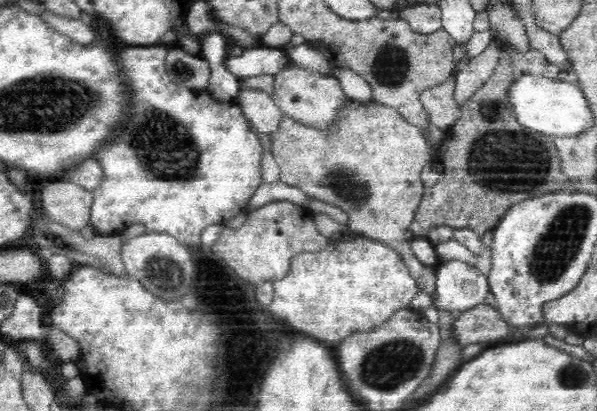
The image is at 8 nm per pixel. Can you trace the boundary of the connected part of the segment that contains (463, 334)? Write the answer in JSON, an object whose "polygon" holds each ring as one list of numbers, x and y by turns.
{"polygon":[[492,301,462,311,455,317,453,335,461,347,495,341,506,334,509,334,509,325,498,315]]}

